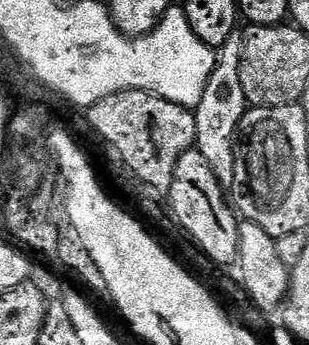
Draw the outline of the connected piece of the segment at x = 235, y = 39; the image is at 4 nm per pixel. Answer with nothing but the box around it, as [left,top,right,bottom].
[194,29,249,189]

